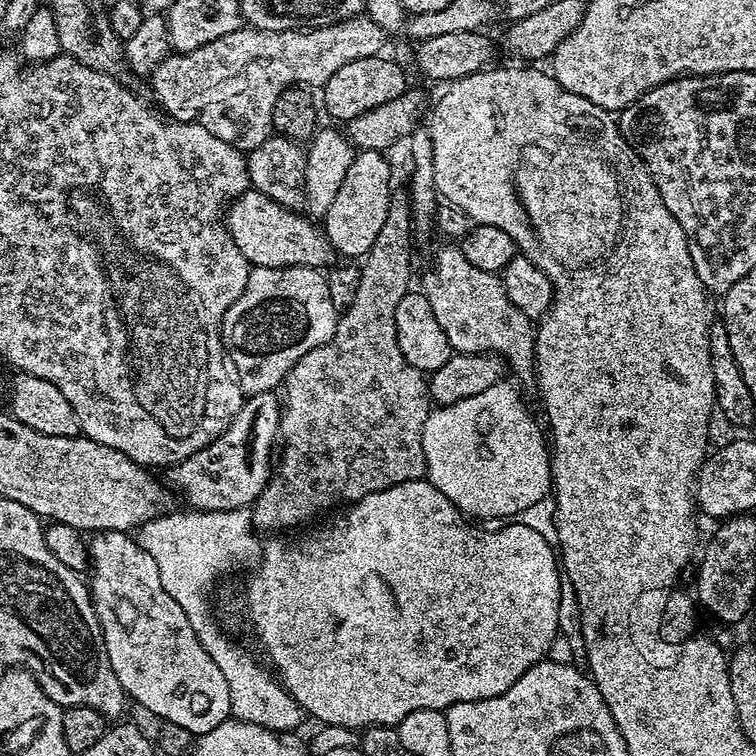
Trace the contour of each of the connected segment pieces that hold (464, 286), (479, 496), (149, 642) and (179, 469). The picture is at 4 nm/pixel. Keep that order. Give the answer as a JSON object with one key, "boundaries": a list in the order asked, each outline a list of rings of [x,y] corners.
{"boundaries":[[[[448,246],[436,256],[436,269],[432,272],[432,285],[426,288],[430,302],[430,310],[434,310],[434,318],[438,318],[438,326],[446,334],[453,353],[458,352],[491,352],[500,357],[509,369],[512,368],[524,380],[532,380],[536,371],[536,328],[534,321],[526,318],[510,298],[506,298],[506,290],[499,275],[486,270],[478,270],[466,262],[466,254],[458,246]]],[[[508,382],[490,386],[490,390],[482,390],[482,394],[474,394],[474,398],[462,398],[462,402],[433,407],[422,430],[422,450],[428,467],[427,480],[442,490],[442,494],[446,494],[465,517],[477,521],[500,522],[505,518],[519,517],[525,508],[541,501],[552,490],[552,461],[545,433],[541,425],[540,428],[536,425],[519,390],[511,388]]],[[[98,532],[91,540],[87,551],[92,572],[92,603],[96,605],[110,666],[114,674],[118,674],[118,682],[122,682],[125,697],[129,701],[137,700],[146,711],[156,715],[157,721],[174,722],[174,726],[190,730],[193,737],[199,738],[214,730],[214,726],[232,716],[230,686],[226,686],[222,670],[218,670],[214,658],[206,654],[198,634],[194,634],[194,626],[190,626],[186,610],[182,610],[182,606],[178,606],[178,602],[166,594],[154,558],[142,550],[135,535],[126,532]]],[[[275,391],[251,393],[226,431],[202,450],[190,454],[190,458],[167,469],[167,483],[184,495],[189,509],[197,512],[238,510],[255,504],[274,471],[281,407],[281,397]]]]}

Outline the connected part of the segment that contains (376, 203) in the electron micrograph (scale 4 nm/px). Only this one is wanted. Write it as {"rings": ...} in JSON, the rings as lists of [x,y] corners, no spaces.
{"rings":[[[360,150],[353,155],[350,170],[346,170],[346,179],[338,186],[338,194],[322,218],[324,234],[335,253],[363,258],[368,255],[370,246],[374,246],[374,238],[378,238],[382,231],[394,191],[392,168],[386,157],[384,152],[374,150]]]}

